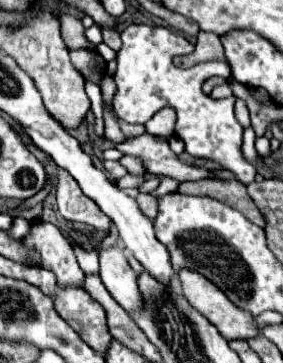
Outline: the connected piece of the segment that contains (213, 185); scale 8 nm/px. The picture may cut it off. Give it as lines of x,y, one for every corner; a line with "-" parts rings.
199,180
199,182
183,182
179,186
181,194
201,194
201,196
209,196
215,198
235,210
239,210
245,218
249,218
253,224
257,226
265,226
265,218
263,214
257,210
255,202
249,198
245,186
237,180

